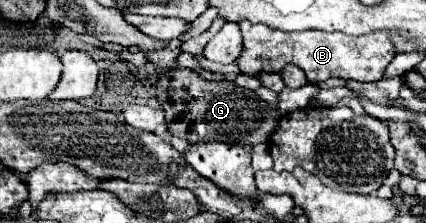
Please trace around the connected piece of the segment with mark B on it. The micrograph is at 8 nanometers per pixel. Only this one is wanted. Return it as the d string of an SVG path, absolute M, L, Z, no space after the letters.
M241 20L239 28L243 34L243 50L241 56L235 60L235 64L247 76L281 72L287 64L295 64L307 74L307 78L313 84L325 82L329 78L377 82L381 80L385 66L395 56L393 42L389 40L389 36L385 36L385 32L373 32L367 36L349 36L343 32L319 32L319 30L281 32L269 26L251 24L249 20Z

